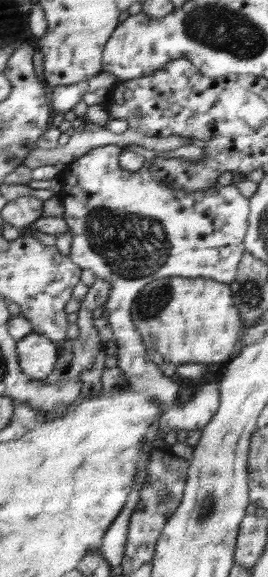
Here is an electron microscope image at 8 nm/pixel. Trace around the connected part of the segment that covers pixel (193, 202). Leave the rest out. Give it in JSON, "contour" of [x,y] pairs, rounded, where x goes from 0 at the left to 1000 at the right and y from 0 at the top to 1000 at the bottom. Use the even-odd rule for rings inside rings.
{"contour":[[[739,243],[705,251],[683,251],[631,262],[586,262],[549,258],[541,253],[504,251],[377,251],[317,269],[302,269],[280,279],[254,282],[216,310],[235,317],[228,328],[228,347],[239,354],[235,380],[257,390],[257,402],[272,409],[257,445],[280,459],[302,466],[340,466],[358,482],[407,490],[414,503],[388,536],[407,541],[399,555],[403,567],[422,577],[422,591],[444,603],[440,633],[474,652],[478,667],[496,669],[511,681],[534,686],[563,686],[571,695],[593,693],[619,704],[619,712],[660,695],[668,669],[646,662],[638,653],[612,652],[586,631],[556,624],[545,598],[530,591],[530,581],[504,568],[496,546],[500,523],[530,503],[571,487],[638,480],[772,482],[813,490],[854,492],[888,478],[888,463],[903,452],[914,430],[907,428],[907,407],[922,393],[922,373],[929,369],[933,348],[922,348],[877,319],[825,322],[802,315],[772,329],[690,329],[638,326],[631,317],[586,312],[563,300],[563,286],[612,270],[638,276],[690,276],[705,282],[750,279],[765,269],[765,248]],[[474,260],[534,269],[537,284],[504,300],[466,296],[444,286],[444,270]]]}

